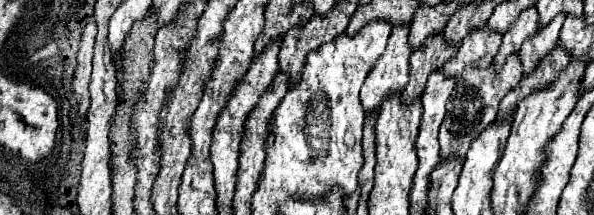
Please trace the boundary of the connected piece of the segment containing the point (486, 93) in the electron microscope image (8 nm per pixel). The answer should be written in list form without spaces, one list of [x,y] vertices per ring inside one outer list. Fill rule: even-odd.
[[[518,55],[508,57],[500,73],[496,73],[494,69],[472,69],[472,67],[464,69],[462,77],[456,81],[450,101],[446,103],[446,119],[442,121],[442,129],[438,137],[440,153],[444,159],[450,159],[454,155],[462,159],[466,157],[470,149],[470,141],[474,141],[474,137],[478,137],[478,133],[482,133],[482,129],[486,129],[486,125],[494,121],[502,97],[510,89],[516,89],[520,79],[522,79],[522,65]]]

